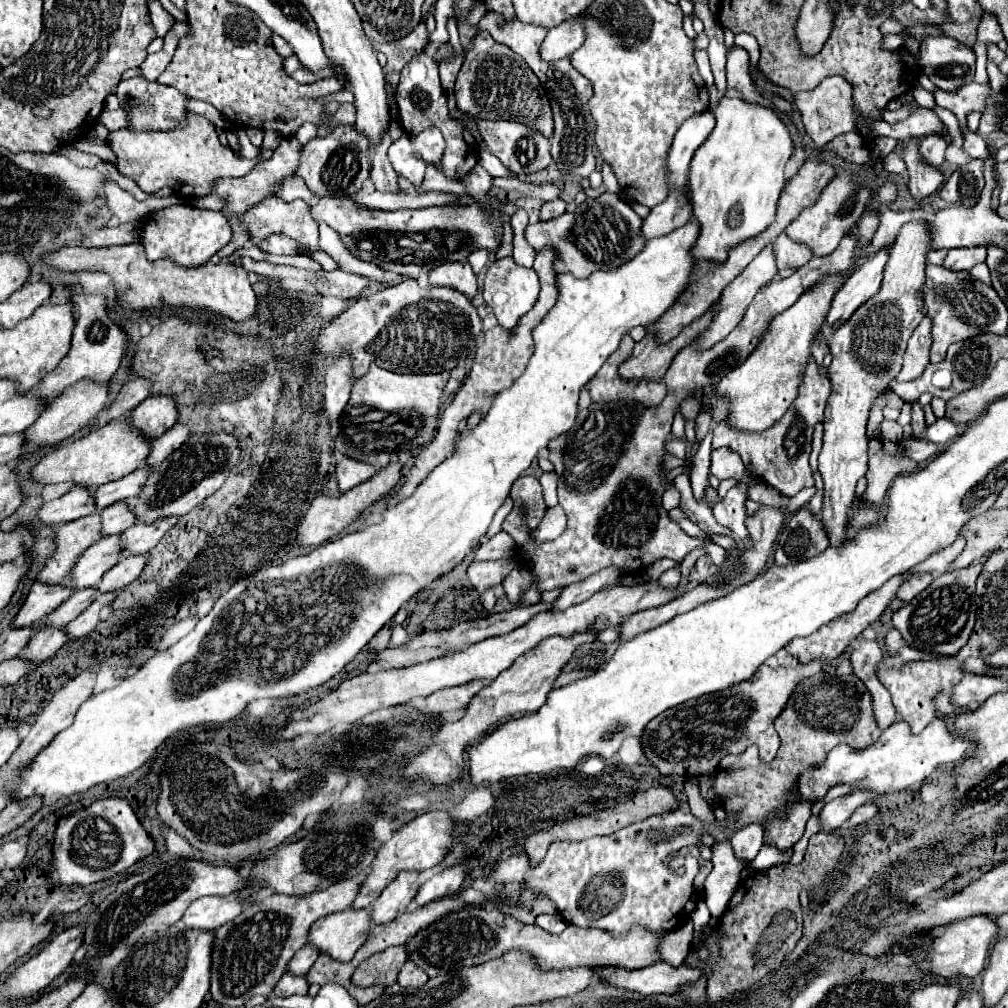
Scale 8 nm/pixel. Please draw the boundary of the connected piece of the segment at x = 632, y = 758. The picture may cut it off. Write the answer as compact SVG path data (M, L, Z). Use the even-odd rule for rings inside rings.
M640 737L626 738L618 750L621 763L624 765L636 764L636 762L646 762L644 750L641 746Z

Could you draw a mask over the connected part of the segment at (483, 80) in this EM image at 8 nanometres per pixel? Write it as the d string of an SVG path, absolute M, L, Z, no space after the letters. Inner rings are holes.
M480 32L472 40L474 48L466 54L456 80L456 104L474 118L484 120L514 120L540 130L546 138L552 136L552 108L540 86L540 80L530 66L512 50L494 42L488 32Z

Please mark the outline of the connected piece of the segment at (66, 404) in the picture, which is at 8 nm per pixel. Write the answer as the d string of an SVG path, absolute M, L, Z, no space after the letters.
M84 380L84 384L72 384L72 388L66 388L56 400L52 400L48 408L40 414L40 418L24 432L28 436L28 442L26 442L28 452L34 452L44 444L54 446L70 438L74 432L78 432L90 420L94 420L96 414L102 408L106 408L106 402L108 402L108 384L88 384L88 380Z

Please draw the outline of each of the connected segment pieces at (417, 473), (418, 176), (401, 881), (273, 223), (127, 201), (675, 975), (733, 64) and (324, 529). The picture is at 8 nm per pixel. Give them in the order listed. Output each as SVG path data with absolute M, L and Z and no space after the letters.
M546 248L542 250L538 256L536 256L536 262L534 262L534 270L540 278L540 284L542 284L542 290L540 290L540 296L538 296L538 302L534 304L534 308L520 320L520 324L516 326L516 330L512 332L506 332L504 328L496 326L492 330L486 332L484 336L484 344L476 350L476 358L474 358L474 366L470 370L470 374L466 376L466 380L462 382L460 390L454 394L452 402L448 404L448 408L442 412L442 418L440 418L440 424L438 424L438 430L436 430L436 436L434 440L418 454L414 466L412 466L412 476L408 482L404 482L404 486L400 488L400 500L402 498L408 498L416 486L428 476L428 472L432 472L442 460L446 460L448 456L454 454L454 448L456 448L456 442L458 442L458 424L460 420L464 420L466 416L470 416L472 412L476 410L482 410L482 414L488 412L494 396L498 392L502 392L504 388L512 386L516 376L520 376L526 368L526 362L530 360L532 352L534 352L534 342L532 342L532 326L536 326L544 314L556 304L556 282L554 282L554 258L556 258L556 252L552 248Z
M428 128L418 136L400 136L388 148L388 158L394 170L408 178L412 184L420 184L424 180L424 172L428 164L434 164L441 170L441 158L446 148L444 136L438 128Z
M400 872L400 876L370 906L372 924L386 924L400 916L418 892L420 872Z
M272 196L260 206L252 206L244 216L240 216L240 220L254 244L264 240L268 234L286 234L302 246L318 248L318 226L310 218L310 206L302 200L286 202Z
M106 178L104 190L106 190L106 198L108 198L108 208L120 224L142 220L142 218L150 216L152 212L156 212L160 208L166 208L168 204L186 204L188 202L188 198L178 196L178 194L172 194L168 198L150 196L148 200L140 202L132 194L124 192L112 178Z
M658 962L640 970L596 968L596 972L606 982L640 994L676 994L680 986L694 984L702 976L702 970L698 968L692 968L688 964L680 964L676 968L668 962Z
M734 46L728 50L726 76L728 76L728 88L726 88L728 98L740 98L744 102L754 102L760 106L774 108L772 102L758 92L752 78L748 76L748 52L744 48Z
M396 454L392 456L390 464L378 472L376 476L372 476L372 480L366 480L362 484L358 484L356 488L340 494L338 498L330 498L330 496L318 496L312 500L302 524L298 526L298 536L296 536L296 544L298 546L320 546L332 538L336 538L346 526L350 526L352 522L356 522L362 512L366 508L370 508L374 502L380 502L382 498L386 498L398 484L400 480L400 462L396 462Z

